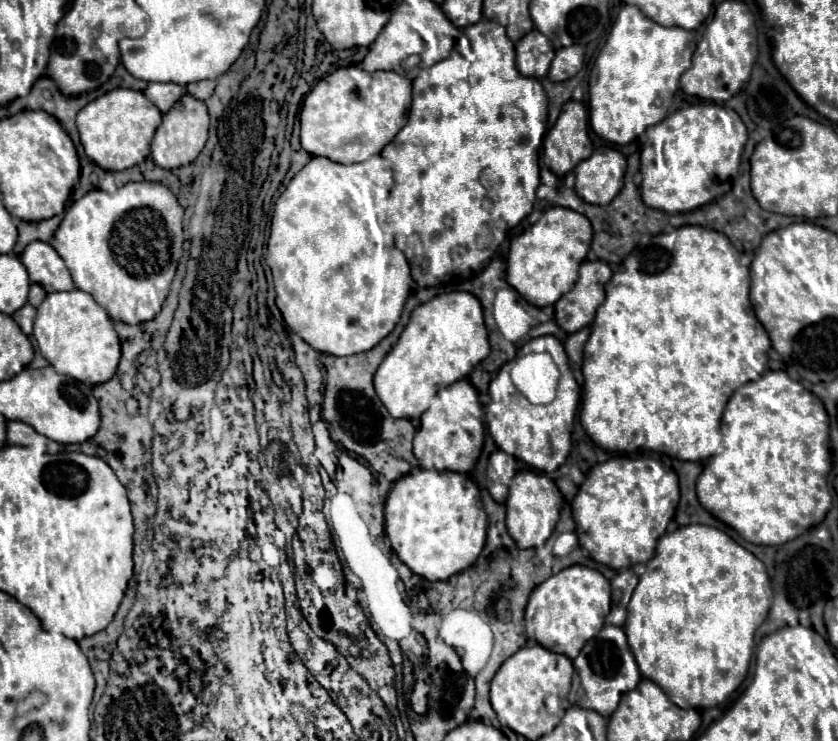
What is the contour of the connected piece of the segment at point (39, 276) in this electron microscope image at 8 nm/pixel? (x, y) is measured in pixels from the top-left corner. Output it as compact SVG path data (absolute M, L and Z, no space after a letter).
M32 242L20 256L34 284L40 284L46 292L72 290L74 282L58 252L48 242Z

